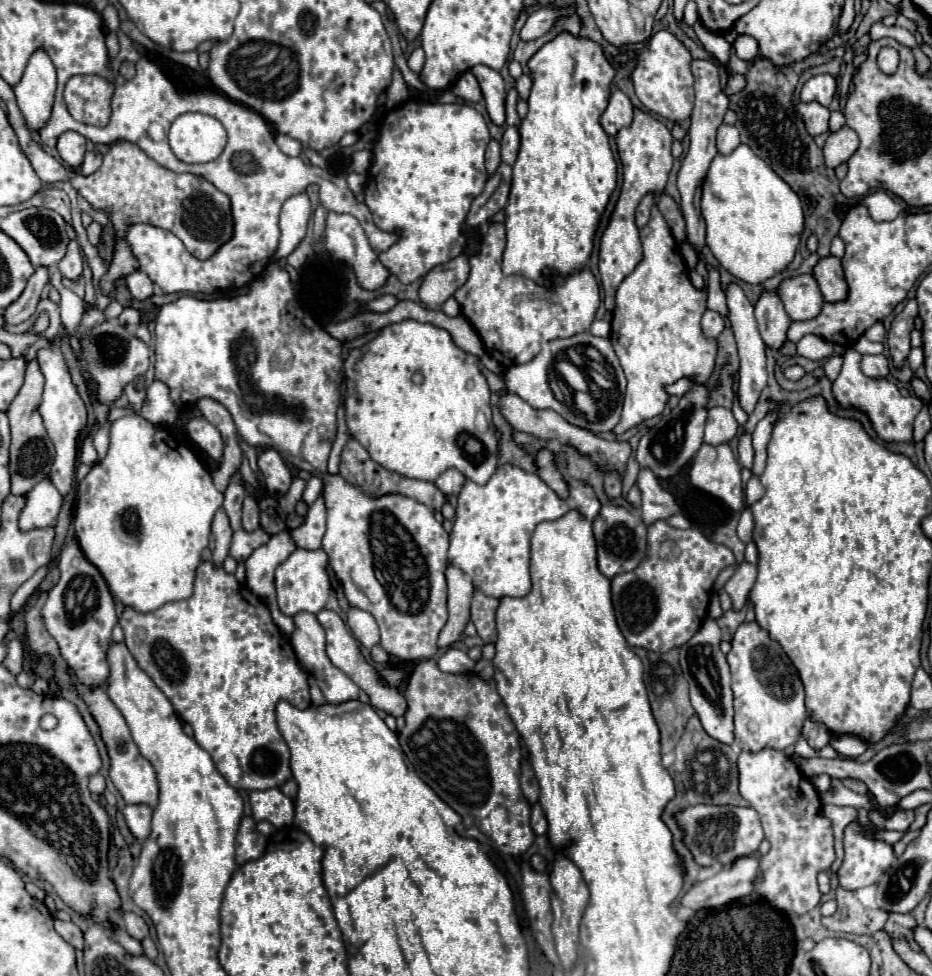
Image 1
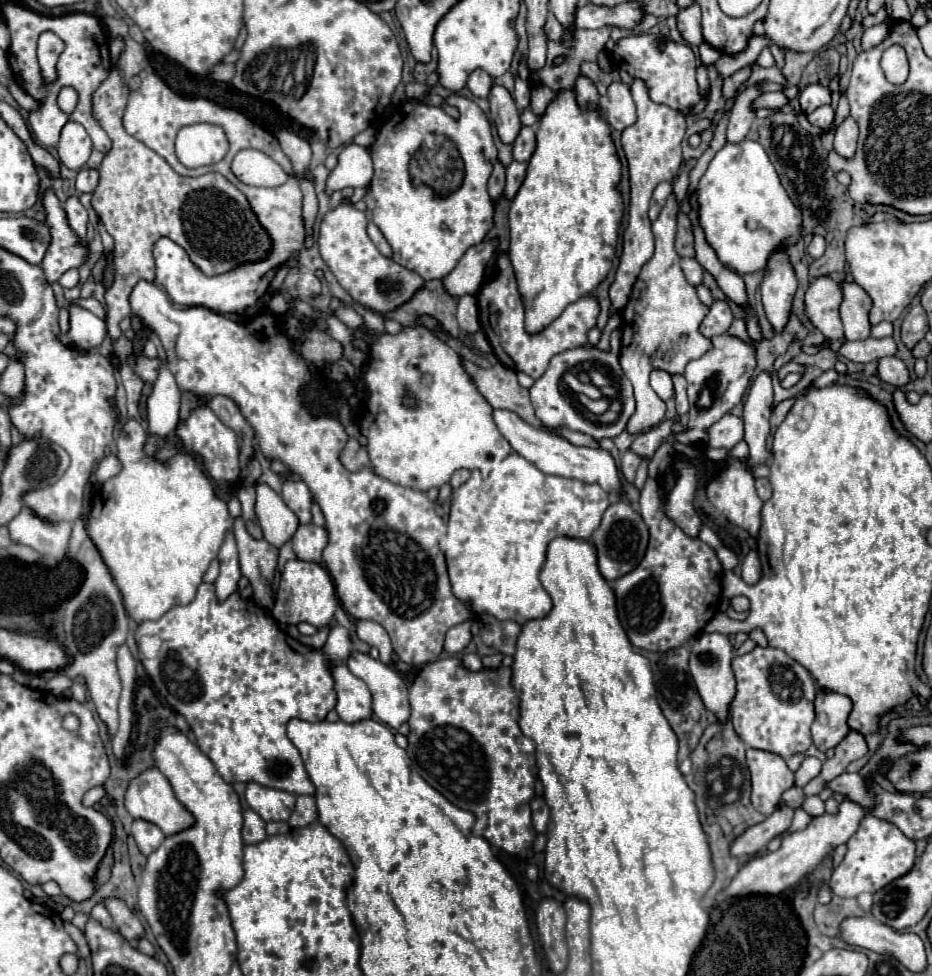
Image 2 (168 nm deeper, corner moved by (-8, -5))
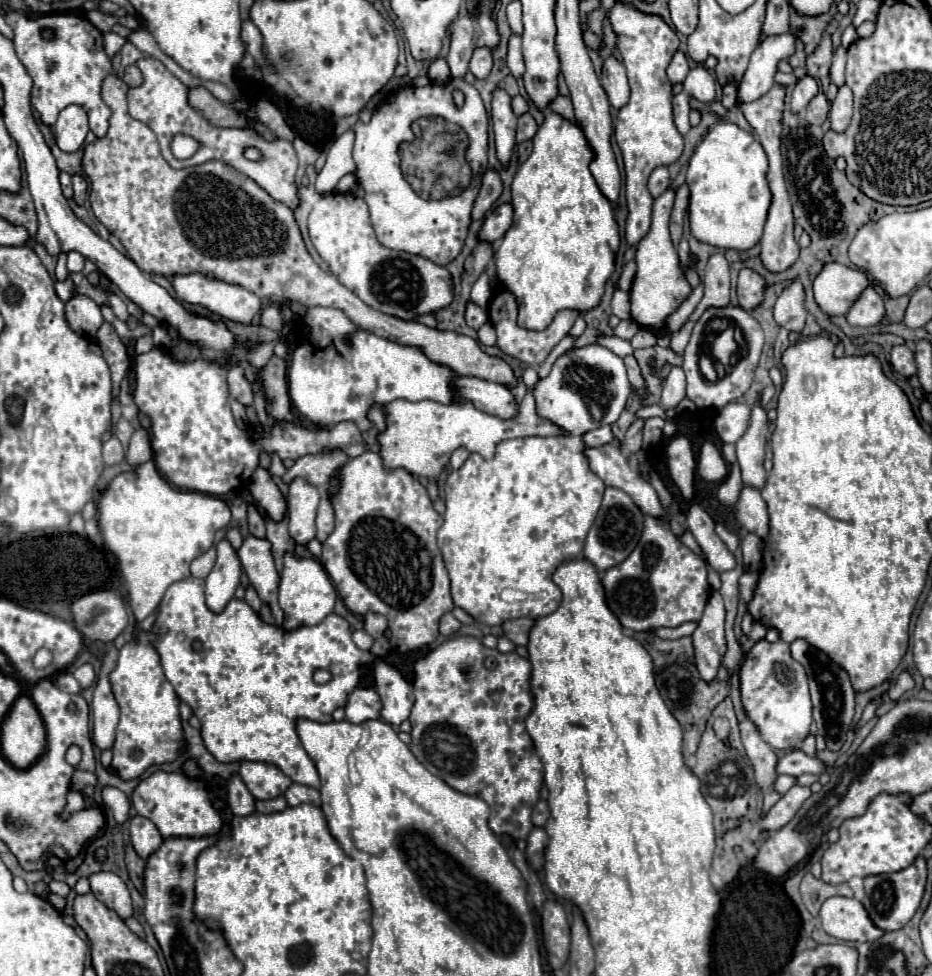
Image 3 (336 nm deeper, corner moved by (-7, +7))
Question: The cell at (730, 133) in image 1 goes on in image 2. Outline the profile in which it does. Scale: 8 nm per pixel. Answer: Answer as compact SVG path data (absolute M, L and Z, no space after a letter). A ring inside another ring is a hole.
M757 81L757 83L749 83L737 97L733 103L733 113L729 117L729 127L727 127L727 141L731 143L739 143L745 139L747 131L751 129L751 123L755 119L755 99L761 97L761 85L765 81Z

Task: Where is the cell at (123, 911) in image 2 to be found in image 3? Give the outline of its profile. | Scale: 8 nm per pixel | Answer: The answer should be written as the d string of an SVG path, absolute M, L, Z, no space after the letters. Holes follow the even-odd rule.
M94 873L90 875L90 887L98 901L102 901L110 911L114 911L120 919L132 917L132 899L128 893L128 887L116 873Z

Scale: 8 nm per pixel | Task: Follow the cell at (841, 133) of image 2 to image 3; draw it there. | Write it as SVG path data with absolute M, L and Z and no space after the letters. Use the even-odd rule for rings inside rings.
M844 85L838 89L838 95L830 107L830 123L832 123L832 129L836 133L844 133L850 125L850 119L852 119L852 93L850 89Z

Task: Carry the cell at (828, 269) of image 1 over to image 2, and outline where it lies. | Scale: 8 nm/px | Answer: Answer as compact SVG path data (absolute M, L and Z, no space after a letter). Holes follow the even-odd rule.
M841 283L843 287L843 303L841 303L841 321L847 341L867 339L871 335L869 309L871 297L857 283Z

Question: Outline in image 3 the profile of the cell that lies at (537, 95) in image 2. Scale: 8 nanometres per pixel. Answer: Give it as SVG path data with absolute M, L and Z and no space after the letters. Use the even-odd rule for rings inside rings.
M558 95L556 99L552 99L550 101L550 105L548 105L548 111L554 111L554 113L560 113L560 115L564 115L566 119L574 119L574 109L572 109L572 101L570 101L570 97L564 97L564 95Z

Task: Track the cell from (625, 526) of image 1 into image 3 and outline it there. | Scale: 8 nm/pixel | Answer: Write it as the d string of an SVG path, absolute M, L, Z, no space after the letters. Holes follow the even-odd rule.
M606 487L604 501L600 505L600 511L596 515L594 525L590 527L582 555L588 561L592 561L596 565L598 573L602 575L610 567L622 563L634 551L634 547L642 535L642 523L644 523L644 515L640 511L640 507L624 491L614 489L614 487Z

